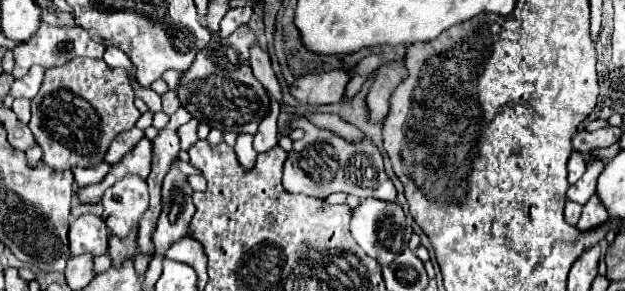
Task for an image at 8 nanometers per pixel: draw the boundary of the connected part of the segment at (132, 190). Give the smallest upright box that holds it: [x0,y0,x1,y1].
[102,174,148,236]

